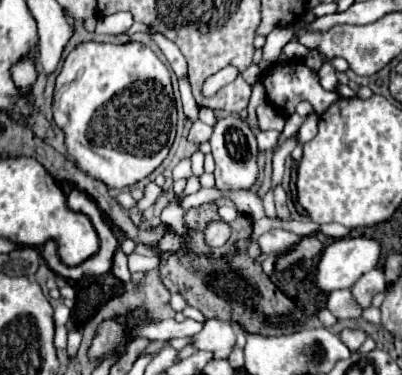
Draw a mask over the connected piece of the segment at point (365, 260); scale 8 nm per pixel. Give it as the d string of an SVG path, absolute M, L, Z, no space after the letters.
M342 238L326 248L314 272L314 286L320 292L350 288L380 258L380 244L370 238Z

